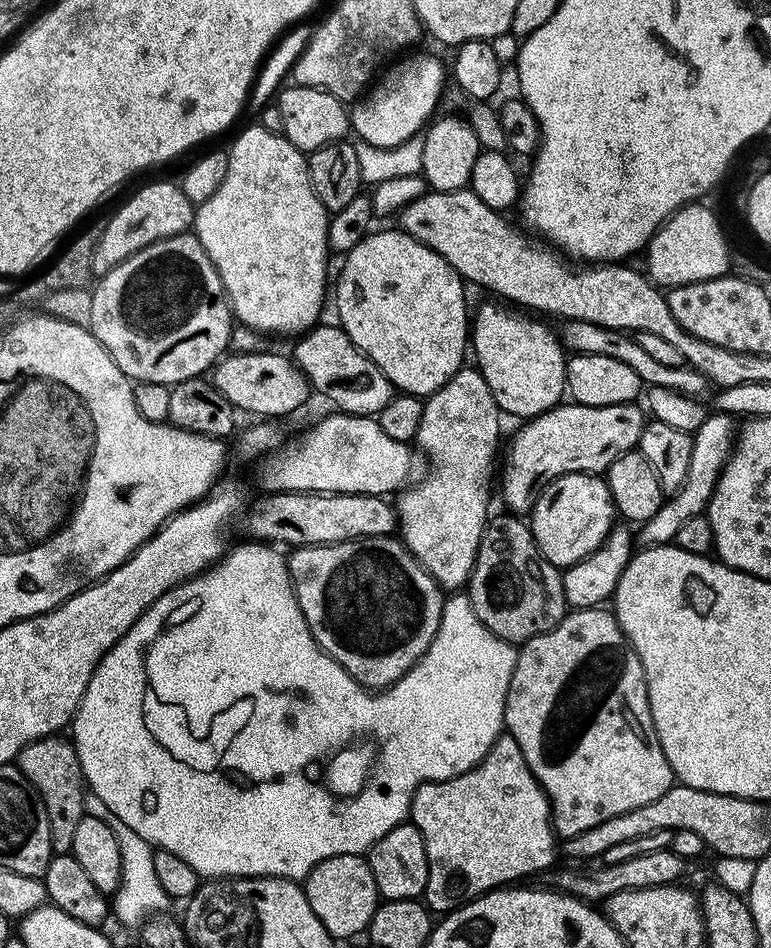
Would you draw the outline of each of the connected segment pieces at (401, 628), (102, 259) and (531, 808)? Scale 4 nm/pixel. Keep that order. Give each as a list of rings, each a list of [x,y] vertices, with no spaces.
[[[395,535],[371,536],[361,540],[338,542],[337,544],[306,544],[293,547],[291,552],[292,556],[287,557],[287,562],[288,572],[292,576],[292,589],[296,592],[298,606],[302,610],[302,614],[312,631],[312,636],[318,642],[320,649],[330,658],[338,661],[364,688],[383,690],[399,685],[403,681],[404,675],[427,654],[430,642],[434,642],[434,638],[438,634],[438,626],[444,613],[445,589],[441,588],[440,583],[416,561],[415,556],[410,554],[410,550],[404,545],[404,541]]]
[[[148,184],[140,188],[112,217],[99,233],[92,259],[93,273],[103,274],[130,258],[138,250],[159,240],[187,233],[194,224],[194,205],[186,198],[183,187],[176,184]]]
[[[507,734],[499,736],[493,742],[492,749],[484,755],[484,761],[476,765],[475,768],[471,768],[469,772],[464,772],[460,776],[451,776],[449,780],[431,780],[428,784],[418,786],[416,792],[412,795],[410,820],[422,834],[424,845],[426,846],[426,858],[428,859],[428,881],[424,887],[422,900],[436,914],[447,914],[452,909],[459,908],[461,904],[466,904],[469,900],[474,900],[476,897],[484,895],[485,892],[491,892],[493,888],[503,888],[513,882],[523,881],[520,879],[523,876],[530,875],[531,872],[546,871],[545,873],[547,873],[557,863],[555,860],[556,850],[558,854],[558,842],[556,846],[558,836],[554,831],[552,822],[552,805],[547,794],[544,793],[544,788],[534,778],[530,766],[526,766],[526,758],[522,758],[522,750],[518,746],[518,742],[514,742],[514,738]]]

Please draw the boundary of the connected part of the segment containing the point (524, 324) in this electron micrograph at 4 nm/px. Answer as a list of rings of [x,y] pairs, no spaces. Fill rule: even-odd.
[[[492,303],[496,304],[484,304],[477,312],[475,309],[470,324],[470,348],[476,351],[475,367],[479,368],[482,378],[486,378],[486,386],[490,386],[490,394],[494,394],[501,413],[524,416],[520,418],[541,416],[561,403],[565,395],[566,355],[555,334],[540,321],[543,319],[519,311],[504,312],[503,303]]]

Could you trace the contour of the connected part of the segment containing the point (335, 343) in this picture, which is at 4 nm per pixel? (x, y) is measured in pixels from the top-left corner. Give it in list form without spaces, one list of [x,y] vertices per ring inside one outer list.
[[[335,323],[313,326],[299,337],[296,344],[294,362],[304,371],[309,385],[316,388],[341,412],[348,412],[352,416],[375,417],[390,402],[394,389],[378,370],[378,366],[365,352],[360,352],[358,346],[345,334],[343,328]]]

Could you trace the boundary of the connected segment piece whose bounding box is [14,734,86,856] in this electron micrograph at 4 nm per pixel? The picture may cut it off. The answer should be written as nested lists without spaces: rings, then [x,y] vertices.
[[[63,735],[43,736],[26,744],[16,755],[14,764],[29,780],[34,790],[40,795],[42,806],[46,810],[46,818],[50,822],[50,846],[57,856],[67,856],[72,851],[74,829],[86,815],[84,797],[86,785],[84,775],[78,762],[76,745]]]

